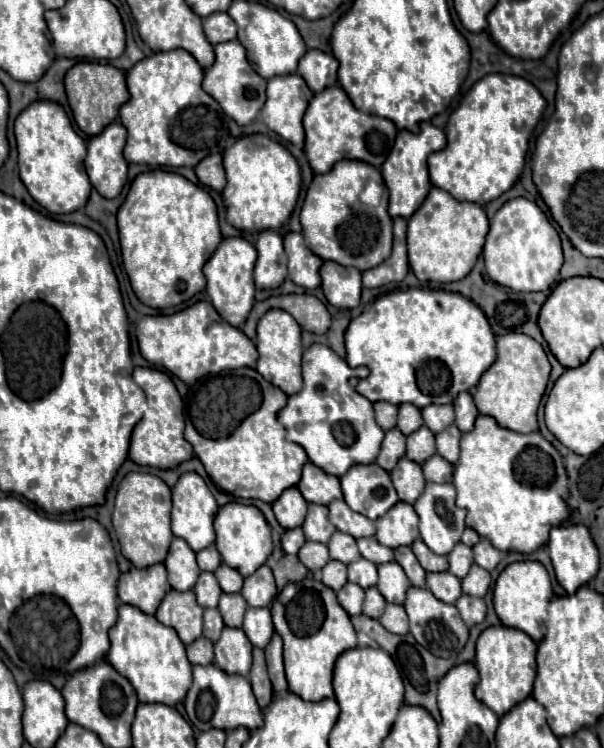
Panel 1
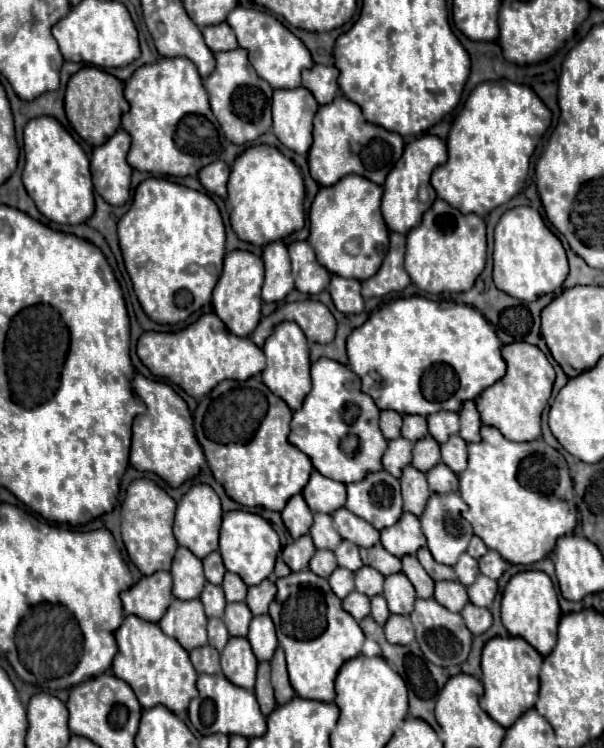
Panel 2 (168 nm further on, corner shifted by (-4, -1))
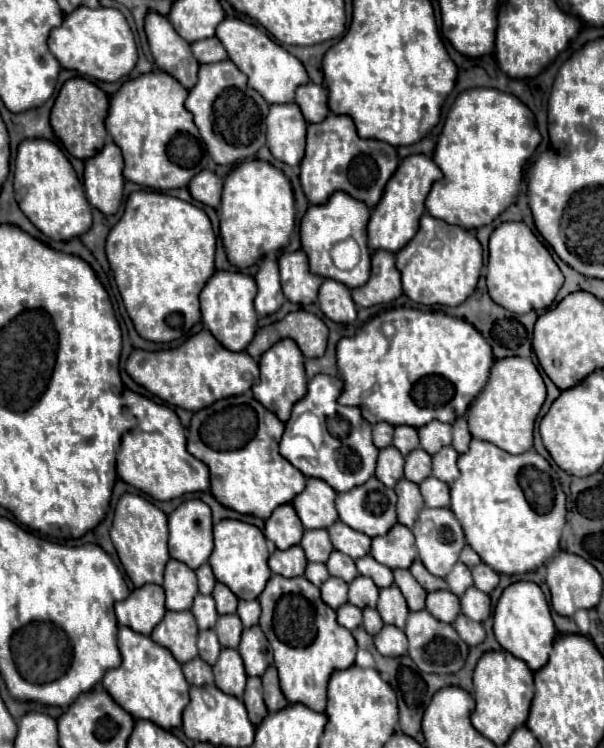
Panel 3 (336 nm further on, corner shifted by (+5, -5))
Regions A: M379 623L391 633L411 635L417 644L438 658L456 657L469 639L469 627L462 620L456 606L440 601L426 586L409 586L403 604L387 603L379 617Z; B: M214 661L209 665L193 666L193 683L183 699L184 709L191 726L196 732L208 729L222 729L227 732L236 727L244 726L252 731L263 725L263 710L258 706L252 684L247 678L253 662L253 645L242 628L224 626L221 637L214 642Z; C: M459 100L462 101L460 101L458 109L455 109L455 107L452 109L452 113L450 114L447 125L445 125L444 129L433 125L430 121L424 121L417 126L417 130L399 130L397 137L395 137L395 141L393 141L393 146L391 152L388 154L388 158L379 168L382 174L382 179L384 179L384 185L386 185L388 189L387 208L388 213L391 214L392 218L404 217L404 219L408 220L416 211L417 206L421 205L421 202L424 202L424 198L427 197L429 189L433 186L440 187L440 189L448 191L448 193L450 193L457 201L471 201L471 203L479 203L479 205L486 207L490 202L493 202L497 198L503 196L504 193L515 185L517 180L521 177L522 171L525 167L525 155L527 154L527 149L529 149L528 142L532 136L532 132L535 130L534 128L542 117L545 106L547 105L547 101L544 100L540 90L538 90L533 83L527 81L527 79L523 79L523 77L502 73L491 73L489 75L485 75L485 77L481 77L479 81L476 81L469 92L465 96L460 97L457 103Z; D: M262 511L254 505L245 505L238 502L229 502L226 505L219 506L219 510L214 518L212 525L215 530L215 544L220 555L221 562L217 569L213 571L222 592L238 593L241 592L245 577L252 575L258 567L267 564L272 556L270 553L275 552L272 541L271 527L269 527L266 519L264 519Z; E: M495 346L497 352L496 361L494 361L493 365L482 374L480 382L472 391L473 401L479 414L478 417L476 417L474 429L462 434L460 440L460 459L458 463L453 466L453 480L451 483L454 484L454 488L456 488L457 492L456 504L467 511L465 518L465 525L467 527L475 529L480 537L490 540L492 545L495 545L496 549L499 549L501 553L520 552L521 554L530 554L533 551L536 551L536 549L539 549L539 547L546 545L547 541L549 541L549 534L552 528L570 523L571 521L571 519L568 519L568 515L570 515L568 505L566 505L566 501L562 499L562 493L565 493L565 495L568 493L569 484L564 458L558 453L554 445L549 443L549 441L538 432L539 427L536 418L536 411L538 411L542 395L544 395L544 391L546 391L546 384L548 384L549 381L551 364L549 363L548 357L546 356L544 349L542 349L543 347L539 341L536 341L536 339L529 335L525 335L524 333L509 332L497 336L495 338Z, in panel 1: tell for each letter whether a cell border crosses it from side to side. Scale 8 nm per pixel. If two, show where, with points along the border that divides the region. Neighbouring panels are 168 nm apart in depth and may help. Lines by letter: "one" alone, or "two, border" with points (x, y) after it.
A: two, border (403, 604), (403, 609), (408, 617), (409, 634)
B: two, border (213, 663), (216, 663), (225, 672), (237, 673), (246, 677)
C: two, border (444, 129), (447, 143), (443, 148), (435, 150), (427, 158), (429, 181), (433, 185)
D: two, border (221, 562), (225, 562), (235, 568), (244, 577)
E: two, border (479, 414), (489, 414), (500, 425), (518, 432), (525, 433), (537, 430)

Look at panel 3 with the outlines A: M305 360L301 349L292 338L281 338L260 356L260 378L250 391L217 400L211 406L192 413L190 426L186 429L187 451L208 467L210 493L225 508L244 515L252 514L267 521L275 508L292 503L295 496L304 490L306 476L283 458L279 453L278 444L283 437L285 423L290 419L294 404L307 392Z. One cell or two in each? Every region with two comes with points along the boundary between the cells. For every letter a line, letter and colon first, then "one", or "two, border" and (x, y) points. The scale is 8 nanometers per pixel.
A: two, border (251, 390), (252, 394), (284, 423)

